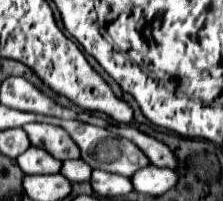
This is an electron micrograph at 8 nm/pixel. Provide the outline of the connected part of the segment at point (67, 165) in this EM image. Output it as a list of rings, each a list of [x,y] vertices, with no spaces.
[[[66,160],[60,172],[72,182],[88,182],[92,176],[92,168],[84,160]]]

